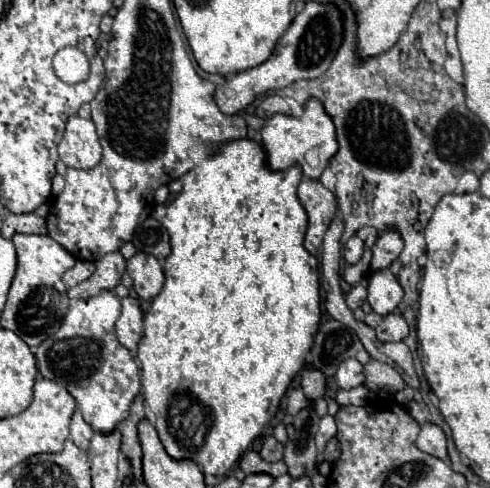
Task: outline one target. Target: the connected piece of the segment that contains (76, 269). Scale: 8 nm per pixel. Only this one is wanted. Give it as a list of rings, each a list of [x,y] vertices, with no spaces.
[[[79,260],[73,268],[69,268],[69,270],[63,274],[63,282],[65,282],[67,286],[75,286],[75,284],[87,280],[87,278],[93,274],[93,268],[95,268],[93,262]]]

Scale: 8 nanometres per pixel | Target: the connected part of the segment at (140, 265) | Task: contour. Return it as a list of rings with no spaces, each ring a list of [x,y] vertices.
[[[137,252],[129,262],[127,262],[127,272],[131,274],[133,282],[135,282],[135,290],[139,294],[139,298],[143,300],[153,300],[163,284],[165,284],[165,272],[161,262],[145,252]]]

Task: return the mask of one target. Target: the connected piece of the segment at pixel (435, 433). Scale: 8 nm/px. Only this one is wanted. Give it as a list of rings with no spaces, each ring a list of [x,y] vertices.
[[[435,424],[421,426],[421,432],[417,436],[417,448],[435,456],[435,458],[447,460],[447,438],[445,438],[443,430]]]

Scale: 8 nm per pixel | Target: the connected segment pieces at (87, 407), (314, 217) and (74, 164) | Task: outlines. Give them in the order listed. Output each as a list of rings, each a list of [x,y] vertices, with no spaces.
[[[99,292],[89,300],[73,300],[61,328],[35,350],[39,372],[65,386],[77,400],[77,408],[85,422],[103,434],[115,430],[141,390],[139,368],[133,362],[131,352],[123,348],[115,336],[119,314],[121,304],[113,292]]]
[[[311,178],[301,180],[297,196],[309,216],[305,248],[315,256],[321,248],[327,226],[331,224],[331,220],[337,214],[337,200],[319,180],[311,180]]]
[[[71,116],[65,126],[65,138],[59,144],[59,156],[69,168],[95,168],[103,156],[95,124],[85,118]]]

